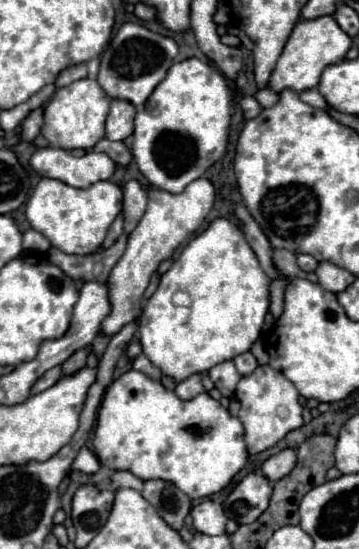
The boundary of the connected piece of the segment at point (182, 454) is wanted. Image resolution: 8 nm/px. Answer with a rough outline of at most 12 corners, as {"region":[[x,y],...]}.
{"region":[[138,370],[106,390],[100,464],[220,492],[248,460],[244,426],[202,392]]}

